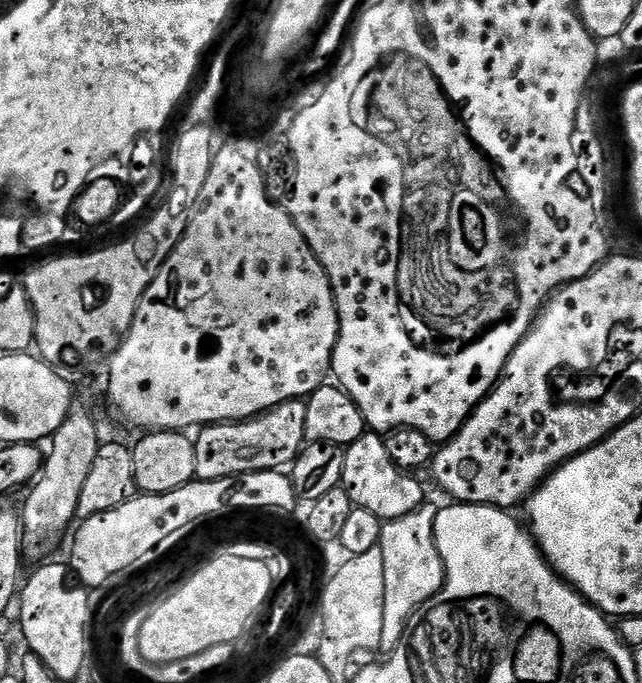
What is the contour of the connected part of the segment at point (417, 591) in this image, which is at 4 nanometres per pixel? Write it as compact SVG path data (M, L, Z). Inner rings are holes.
M431 502L400 519L385 521L381 525L380 546L385 571L385 597L383 598L382 637L378 650L387 656L404 636L408 620L422 604L444 584L444 563L433 538L433 526L439 507Z

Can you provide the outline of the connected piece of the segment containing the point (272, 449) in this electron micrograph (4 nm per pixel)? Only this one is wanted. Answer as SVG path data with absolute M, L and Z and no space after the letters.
M287 400L269 412L261 412L251 420L225 422L201 427L195 433L194 459L197 480L217 480L241 476L247 472L284 470L300 455L306 443L306 403Z

